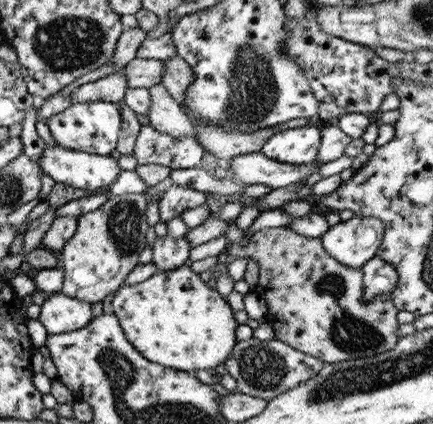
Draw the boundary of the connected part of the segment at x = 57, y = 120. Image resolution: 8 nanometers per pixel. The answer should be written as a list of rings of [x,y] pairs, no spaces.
[[[116,102],[73,103],[63,111],[49,116],[45,123],[59,147],[88,154],[109,155],[116,148],[120,129],[119,109]]]

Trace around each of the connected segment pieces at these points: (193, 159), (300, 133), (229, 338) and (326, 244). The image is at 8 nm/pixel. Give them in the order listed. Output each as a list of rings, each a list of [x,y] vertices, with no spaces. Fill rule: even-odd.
[[[149,123],[140,126],[133,146],[137,165],[157,164],[169,169],[194,168],[202,162],[203,152],[197,137],[171,138],[157,132]]]
[[[304,125],[272,134],[260,152],[282,164],[311,164],[315,162],[319,144],[320,129]]]
[[[189,266],[157,272],[133,286],[121,285],[115,290],[110,307],[124,337],[143,358],[190,374],[197,370],[215,369],[221,365],[237,342],[234,328],[240,323],[234,319],[227,300],[219,296],[213,286],[207,285],[207,280],[199,278],[197,272],[191,271]]]
[[[353,215],[328,227],[320,236],[323,250],[343,266],[359,269],[376,256],[383,223],[375,217]]]

